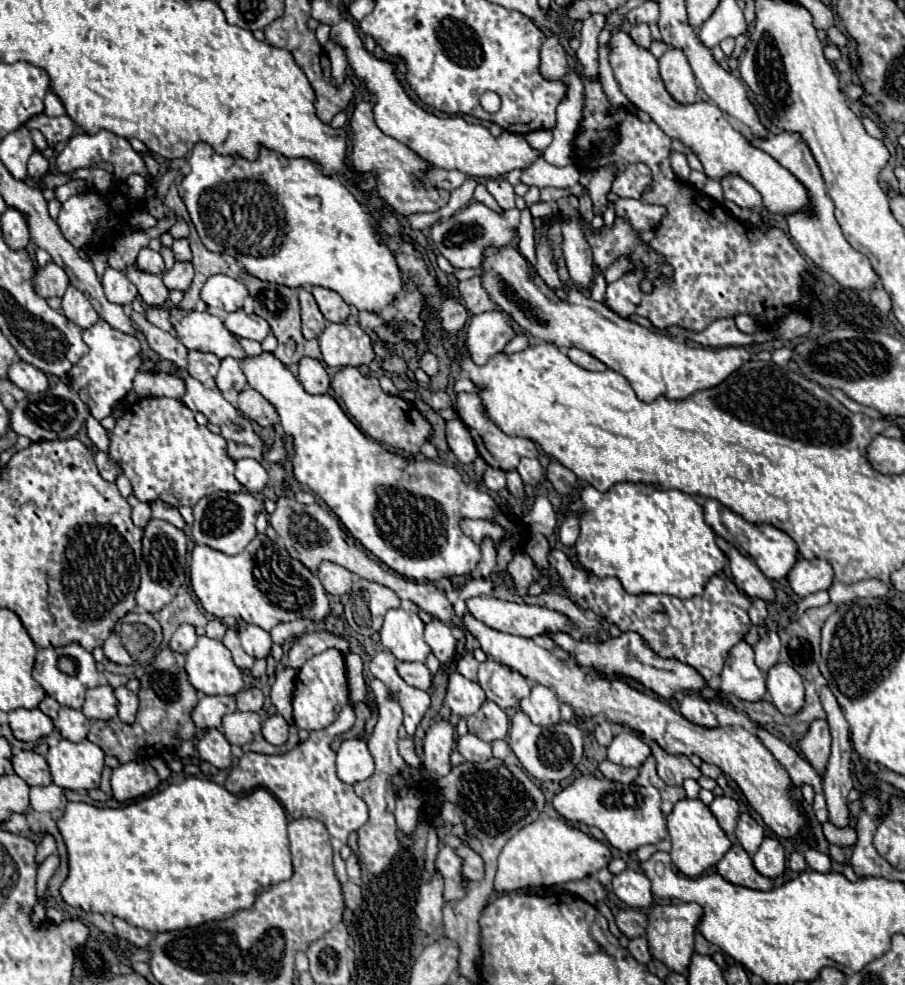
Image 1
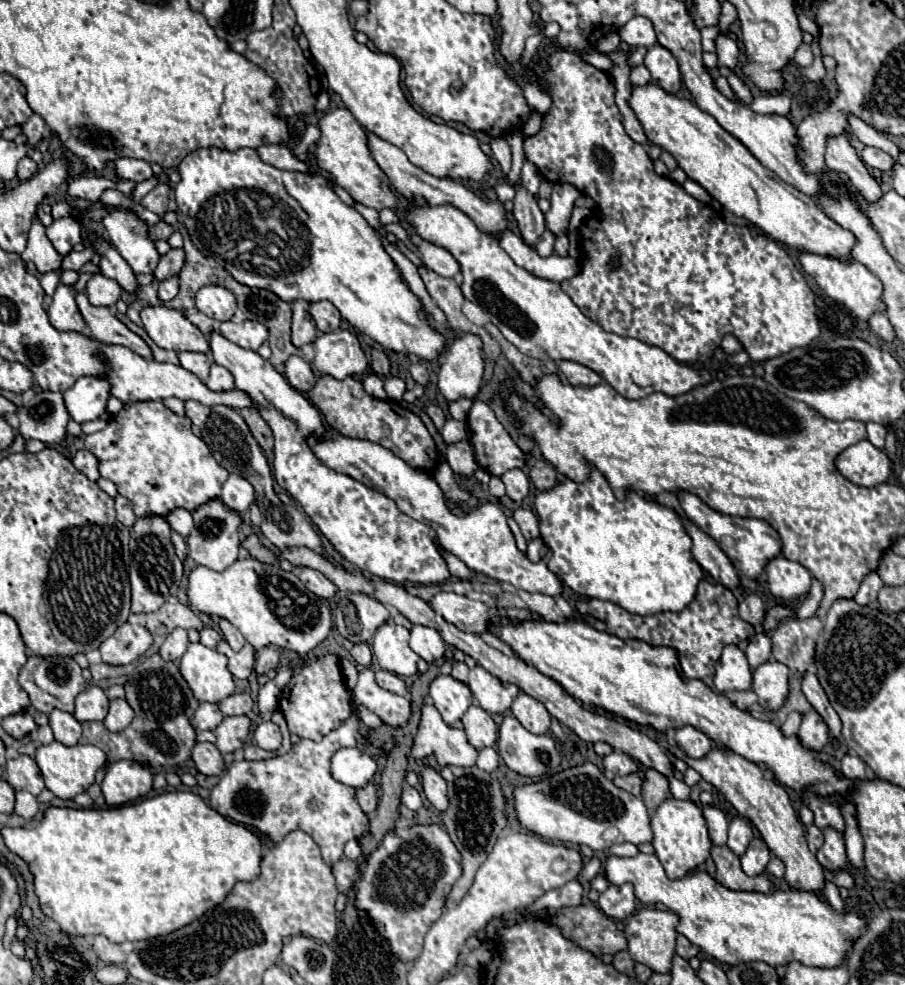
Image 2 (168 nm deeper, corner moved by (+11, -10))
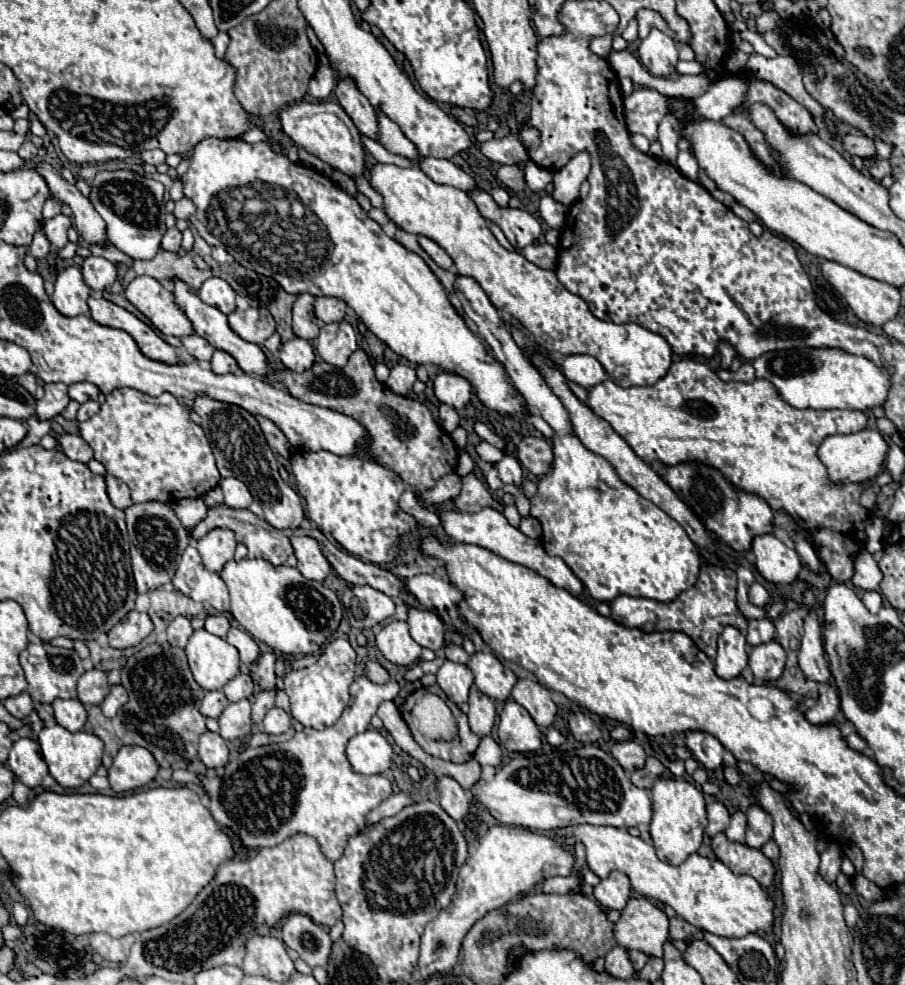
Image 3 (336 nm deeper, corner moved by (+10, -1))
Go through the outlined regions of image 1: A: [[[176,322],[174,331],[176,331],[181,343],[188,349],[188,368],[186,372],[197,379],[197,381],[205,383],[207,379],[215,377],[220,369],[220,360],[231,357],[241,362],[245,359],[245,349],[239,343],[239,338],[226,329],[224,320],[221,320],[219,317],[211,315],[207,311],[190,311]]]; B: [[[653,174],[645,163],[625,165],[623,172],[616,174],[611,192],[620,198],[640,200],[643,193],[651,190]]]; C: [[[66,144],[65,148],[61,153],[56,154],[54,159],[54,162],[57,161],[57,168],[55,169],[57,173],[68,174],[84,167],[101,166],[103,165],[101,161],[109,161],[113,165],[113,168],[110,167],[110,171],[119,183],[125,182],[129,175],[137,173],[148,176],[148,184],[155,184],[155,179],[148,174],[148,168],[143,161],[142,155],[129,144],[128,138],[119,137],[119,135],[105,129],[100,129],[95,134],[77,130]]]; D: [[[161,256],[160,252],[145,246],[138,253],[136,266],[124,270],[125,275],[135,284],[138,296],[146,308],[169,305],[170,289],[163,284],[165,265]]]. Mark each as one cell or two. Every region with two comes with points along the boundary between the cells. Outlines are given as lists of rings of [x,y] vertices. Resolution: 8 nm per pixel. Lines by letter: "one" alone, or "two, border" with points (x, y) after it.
A: two, border (188, 350), (212, 352), (220, 359)
B: one
C: one
D: two, border (135, 267), (148, 272), (161, 276)

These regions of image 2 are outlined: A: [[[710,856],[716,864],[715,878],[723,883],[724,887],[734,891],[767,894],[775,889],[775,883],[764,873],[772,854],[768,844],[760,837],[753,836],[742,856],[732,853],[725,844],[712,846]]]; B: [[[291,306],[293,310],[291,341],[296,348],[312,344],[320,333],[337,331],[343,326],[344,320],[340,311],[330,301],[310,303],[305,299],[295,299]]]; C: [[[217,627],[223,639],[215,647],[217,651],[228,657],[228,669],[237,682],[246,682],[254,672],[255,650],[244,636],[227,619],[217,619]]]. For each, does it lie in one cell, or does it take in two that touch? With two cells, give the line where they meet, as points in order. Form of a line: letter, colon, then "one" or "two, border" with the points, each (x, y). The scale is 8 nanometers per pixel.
A: two, border (739, 856), (741, 868), (747, 874), (763, 873)
B: two, border (311, 303), (308, 312), (320, 332)
C: two, border (223, 637), (235, 650), (238, 650), (246, 642)

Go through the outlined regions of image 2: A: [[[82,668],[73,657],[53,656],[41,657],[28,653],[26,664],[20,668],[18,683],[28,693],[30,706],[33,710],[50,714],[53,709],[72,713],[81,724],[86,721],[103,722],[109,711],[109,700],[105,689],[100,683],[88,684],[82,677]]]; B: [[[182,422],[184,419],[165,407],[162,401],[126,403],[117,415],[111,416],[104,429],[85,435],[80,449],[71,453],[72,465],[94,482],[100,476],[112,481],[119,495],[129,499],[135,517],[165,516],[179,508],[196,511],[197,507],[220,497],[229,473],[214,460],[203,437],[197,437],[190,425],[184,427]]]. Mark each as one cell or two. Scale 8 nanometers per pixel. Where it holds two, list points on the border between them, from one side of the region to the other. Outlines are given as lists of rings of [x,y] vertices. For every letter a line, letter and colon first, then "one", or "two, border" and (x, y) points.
A: two, border (88, 684), (75, 697), (73, 713)
B: two, border (81, 447), (89, 450), (94, 455), (100, 475)

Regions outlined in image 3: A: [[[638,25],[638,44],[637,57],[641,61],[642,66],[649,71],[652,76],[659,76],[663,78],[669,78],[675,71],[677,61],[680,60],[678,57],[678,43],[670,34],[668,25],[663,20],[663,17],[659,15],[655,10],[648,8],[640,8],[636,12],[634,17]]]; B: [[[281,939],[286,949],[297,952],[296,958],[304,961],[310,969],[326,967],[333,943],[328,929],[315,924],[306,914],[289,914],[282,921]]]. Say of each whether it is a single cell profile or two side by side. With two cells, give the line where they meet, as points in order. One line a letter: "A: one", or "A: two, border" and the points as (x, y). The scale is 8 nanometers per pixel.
A: two, border (669, 33), (654, 28), (643, 39), (639, 40)
B: one

